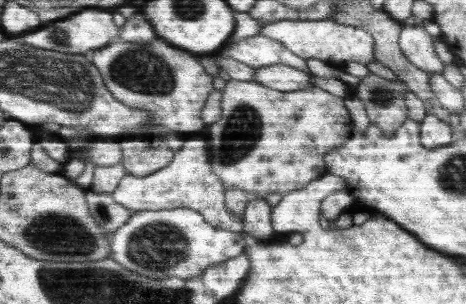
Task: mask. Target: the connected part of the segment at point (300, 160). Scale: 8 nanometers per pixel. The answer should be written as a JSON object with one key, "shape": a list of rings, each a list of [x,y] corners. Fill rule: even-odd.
{"shape":[[[228,79],[226,88],[222,91],[222,116],[216,123],[212,123],[212,125],[205,128],[203,134],[209,144],[210,167],[213,168],[214,175],[218,175],[218,179],[221,179],[225,185],[225,189],[240,189],[246,193],[254,193],[258,198],[262,198],[274,195],[274,193],[285,196],[292,191],[302,189],[302,187],[305,187],[315,179],[324,177],[327,174],[325,156],[330,151],[336,149],[336,147],[340,147],[342,143],[346,143],[350,139],[353,129],[353,118],[350,115],[349,108],[345,105],[345,100],[328,91],[324,91],[318,87],[296,91],[278,91],[252,81]]]}

